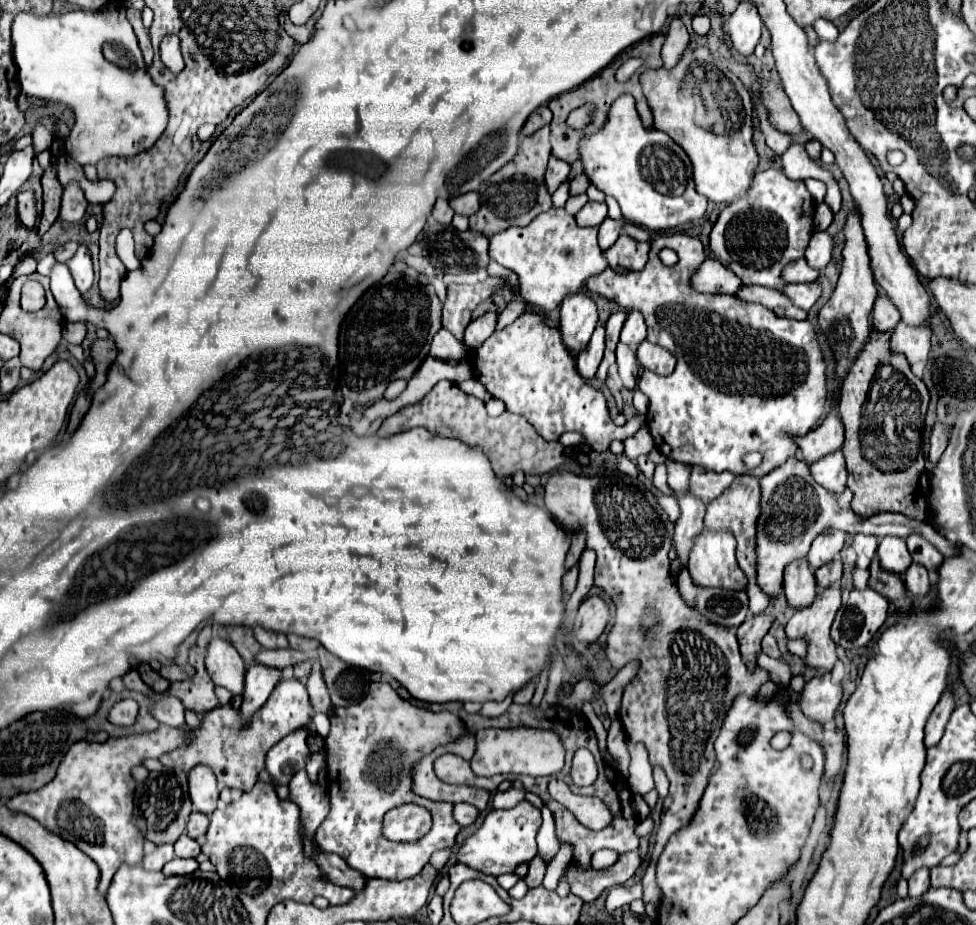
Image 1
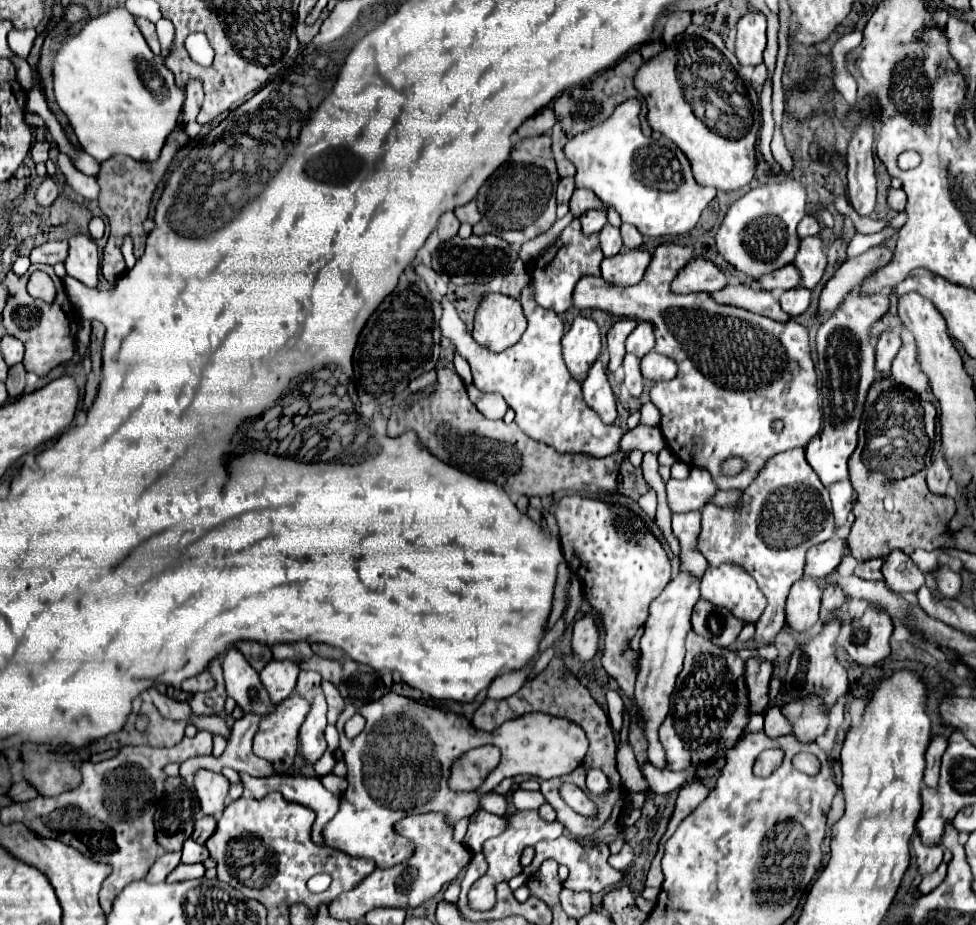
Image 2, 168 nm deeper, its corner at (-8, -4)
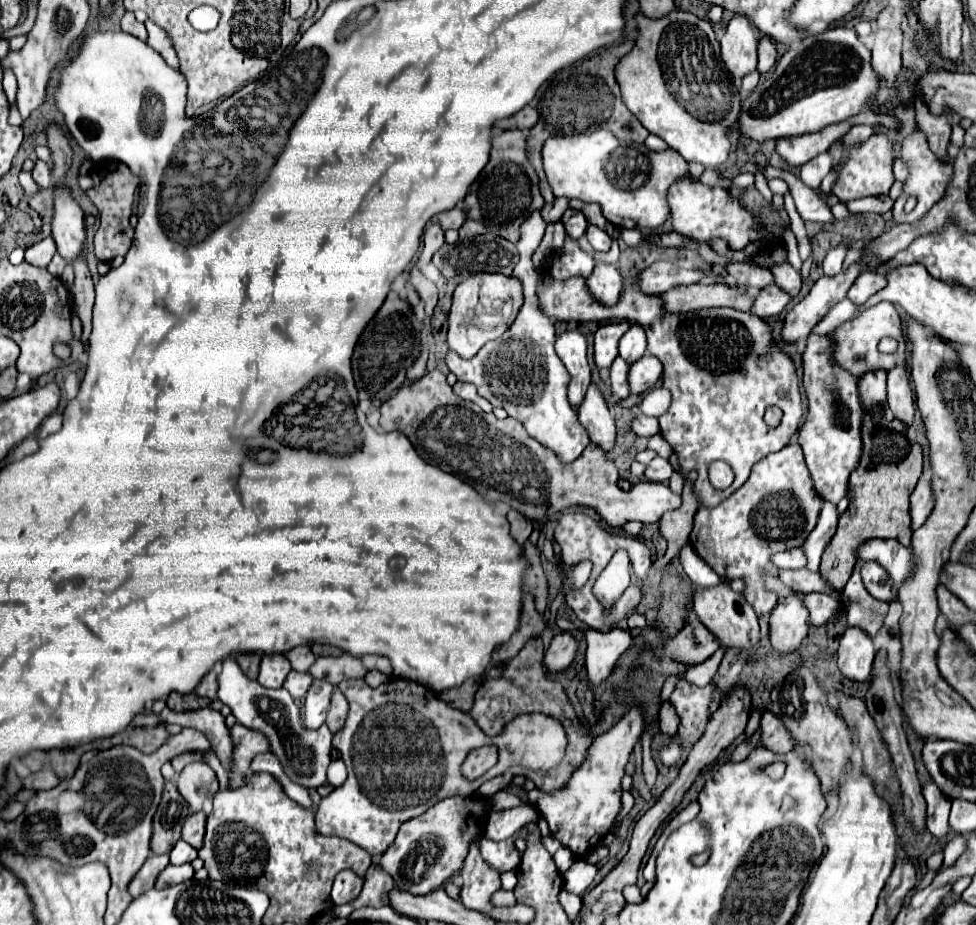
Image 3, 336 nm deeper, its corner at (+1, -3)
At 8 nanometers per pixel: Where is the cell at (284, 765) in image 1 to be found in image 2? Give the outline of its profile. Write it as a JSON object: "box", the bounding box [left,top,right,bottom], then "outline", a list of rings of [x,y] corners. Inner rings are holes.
{"box":[300,692,326,762],"outline":[[[318,692],[312,700],[312,708],[300,728],[300,744],[302,744],[302,756],[308,762],[316,762],[324,750],[324,728],[326,728],[326,700],[324,694]]]}

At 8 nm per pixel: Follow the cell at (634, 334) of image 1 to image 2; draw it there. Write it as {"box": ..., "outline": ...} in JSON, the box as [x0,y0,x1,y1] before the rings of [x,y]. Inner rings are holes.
{"box":[626,322,654,358],"outline":[[[640,322],[626,340],[626,352],[644,358],[654,348],[654,328],[650,322]]]}

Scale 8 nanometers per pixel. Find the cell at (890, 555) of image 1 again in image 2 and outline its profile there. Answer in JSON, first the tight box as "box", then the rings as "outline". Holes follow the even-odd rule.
{"box":[882,550,926,594],"outline":[[[900,550],[892,552],[884,560],[882,576],[886,586],[896,594],[918,592],[920,586],[926,584],[926,576],[920,572],[920,568],[910,560],[910,556],[906,556]]]}

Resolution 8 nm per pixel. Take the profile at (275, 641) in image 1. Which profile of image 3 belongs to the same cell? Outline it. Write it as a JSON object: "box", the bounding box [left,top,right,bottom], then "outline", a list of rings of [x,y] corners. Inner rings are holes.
{"box":[283,645,317,671],"outline":[[[299,645],[299,647],[283,653],[283,655],[289,659],[289,663],[291,663],[291,667],[293,667],[295,671],[307,671],[307,669],[313,665],[313,661],[317,659],[317,657],[311,653],[309,645]]]}

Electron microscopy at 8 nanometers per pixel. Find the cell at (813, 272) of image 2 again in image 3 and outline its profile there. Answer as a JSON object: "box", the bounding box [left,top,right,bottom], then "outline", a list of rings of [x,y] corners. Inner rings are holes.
{"box":[771,261,803,297],"outline":[[[783,261],[779,265],[773,265],[771,267],[771,273],[775,275],[775,283],[785,289],[787,293],[791,293],[793,297],[801,291],[801,285],[803,285],[803,279],[801,279],[801,273],[797,269],[791,267],[789,261]]]}

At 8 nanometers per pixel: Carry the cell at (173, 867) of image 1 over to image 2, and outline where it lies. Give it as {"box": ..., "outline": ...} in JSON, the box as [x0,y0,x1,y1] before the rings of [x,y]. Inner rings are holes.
{"box":[166,864,204,882],"outline":[[[178,864],[166,878],[166,882],[182,882],[182,880],[194,880],[204,876],[202,864]]]}

